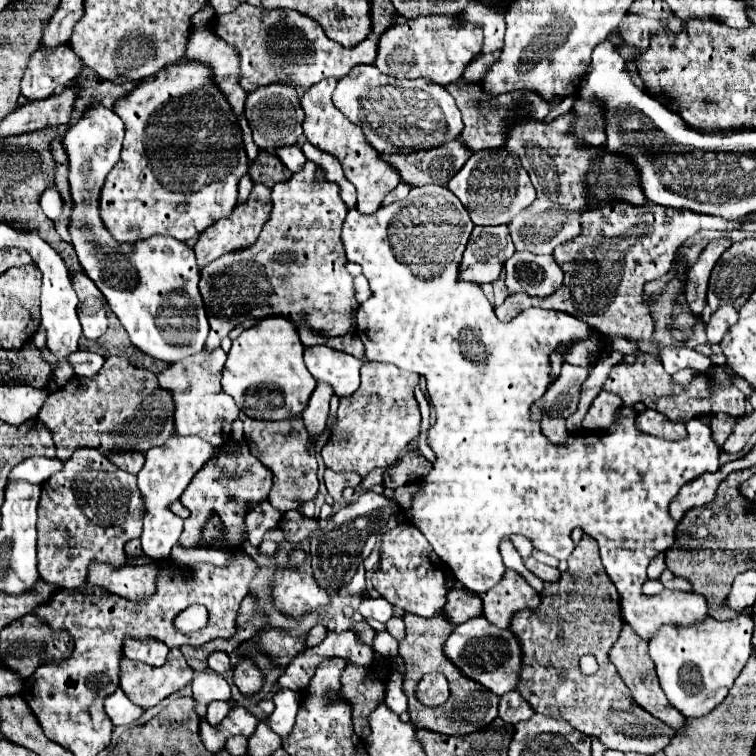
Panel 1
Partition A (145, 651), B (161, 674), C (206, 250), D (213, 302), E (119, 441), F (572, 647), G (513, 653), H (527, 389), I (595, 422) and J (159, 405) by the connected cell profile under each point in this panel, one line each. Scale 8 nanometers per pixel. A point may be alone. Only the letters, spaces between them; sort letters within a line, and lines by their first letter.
A
B
C
D
E J
F
G
H
I

